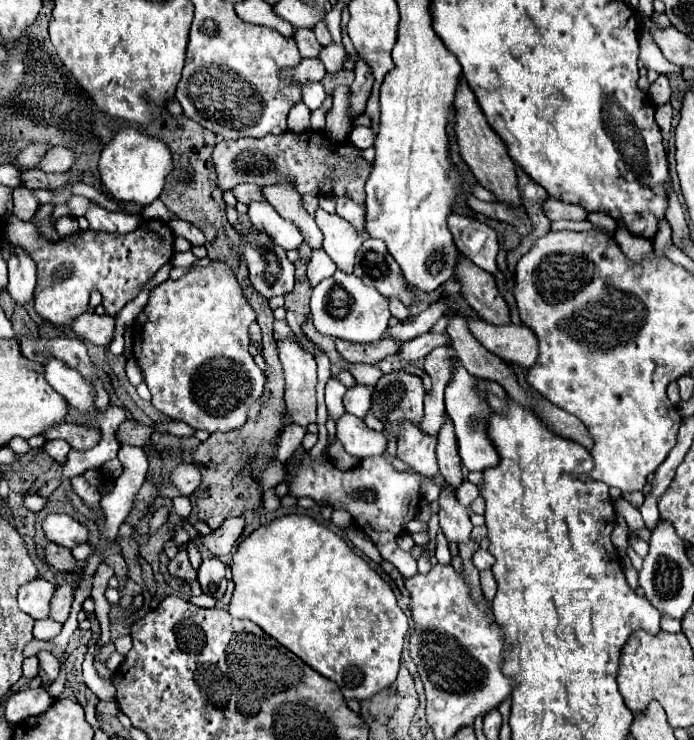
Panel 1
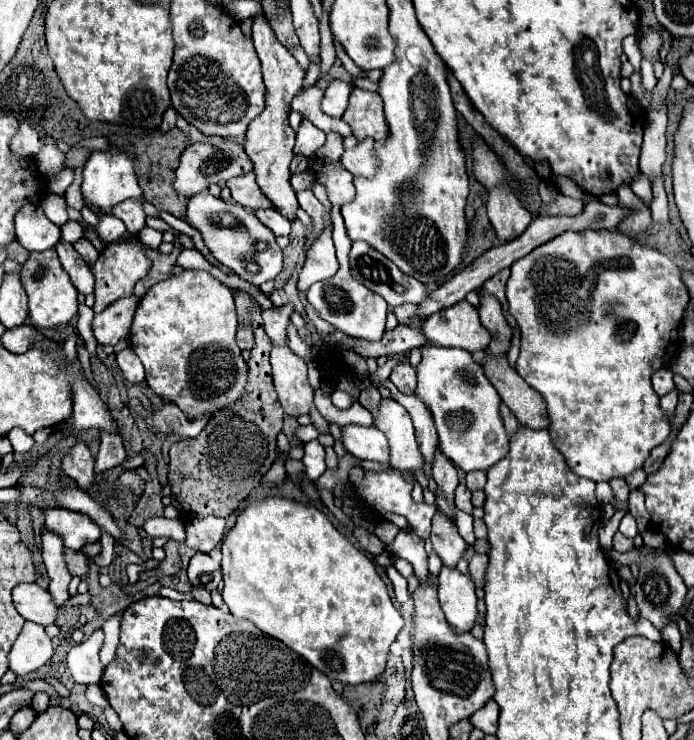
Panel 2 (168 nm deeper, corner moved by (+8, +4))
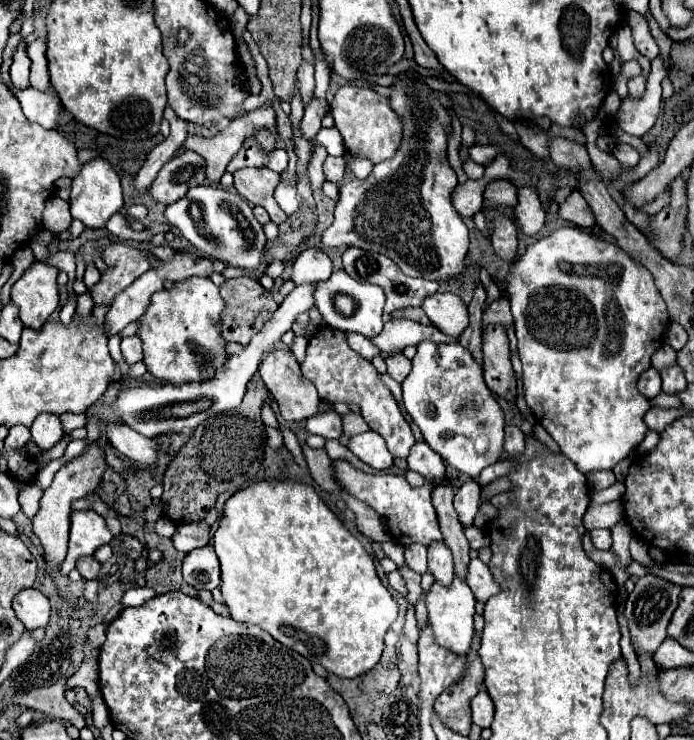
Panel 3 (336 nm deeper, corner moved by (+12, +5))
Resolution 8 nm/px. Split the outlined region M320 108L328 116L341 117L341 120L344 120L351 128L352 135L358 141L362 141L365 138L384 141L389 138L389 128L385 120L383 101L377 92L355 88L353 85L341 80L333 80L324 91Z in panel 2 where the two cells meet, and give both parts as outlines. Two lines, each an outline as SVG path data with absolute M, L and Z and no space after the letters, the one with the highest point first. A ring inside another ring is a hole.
M333 80L326 87L320 108L324 114L332 117L341 117L348 107L348 100L353 85L341 80Z
M353 87L349 95L348 107L341 116L351 128L358 141L372 138L384 141L389 138L389 128L385 120L383 101L377 92Z

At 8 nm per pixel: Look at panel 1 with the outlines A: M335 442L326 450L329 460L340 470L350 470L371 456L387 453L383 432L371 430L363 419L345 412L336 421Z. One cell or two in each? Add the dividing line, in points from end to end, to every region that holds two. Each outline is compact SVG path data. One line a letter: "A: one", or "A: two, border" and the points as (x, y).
A: two, border (335, 440), (347, 450), (360, 460)

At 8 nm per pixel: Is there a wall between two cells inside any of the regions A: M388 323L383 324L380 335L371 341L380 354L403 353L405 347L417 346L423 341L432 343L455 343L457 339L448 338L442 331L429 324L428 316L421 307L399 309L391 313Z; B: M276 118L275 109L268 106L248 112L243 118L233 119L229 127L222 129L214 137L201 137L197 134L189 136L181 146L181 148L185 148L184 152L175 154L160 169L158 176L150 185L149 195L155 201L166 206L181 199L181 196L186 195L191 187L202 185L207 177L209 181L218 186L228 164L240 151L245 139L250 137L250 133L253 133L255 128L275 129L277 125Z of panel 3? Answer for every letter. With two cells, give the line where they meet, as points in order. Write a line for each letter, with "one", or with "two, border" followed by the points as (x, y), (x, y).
A: two, border (393, 318), (408, 318), (428, 324)
B: two, border (185, 150), (193, 150), (205, 160), (205, 174), (207, 176)

